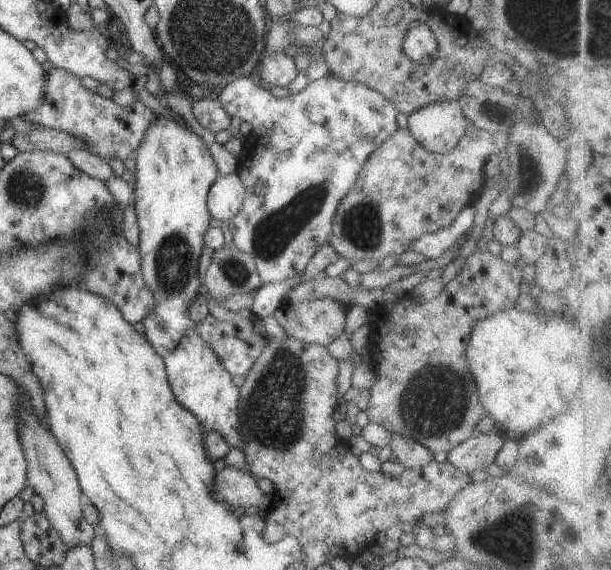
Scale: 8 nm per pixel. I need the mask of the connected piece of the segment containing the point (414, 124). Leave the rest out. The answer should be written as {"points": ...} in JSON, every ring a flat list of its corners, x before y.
{"points":[[458,100,424,105,409,115,408,122,416,141,437,154,454,149,470,126]]}

